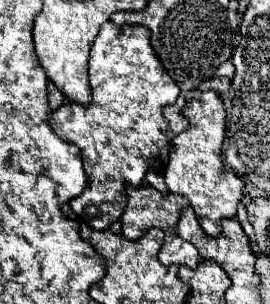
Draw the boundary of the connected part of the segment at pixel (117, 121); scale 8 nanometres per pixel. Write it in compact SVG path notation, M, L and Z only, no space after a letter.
M111 21L103 23L89 57L89 81L93 89L93 101L87 107L81 107L77 103L65 103L57 111L51 113L51 129L57 137L61 137L67 143L73 143L81 151L83 167L87 173L87 187L85 191L75 197L69 205L79 217L81 223L89 225L91 229L103 231L111 223L119 221L121 215L117 215L117 199L121 197L121 185L133 185L141 187L145 173L149 169L165 171L169 161L169 141L167 141L167 119L163 117L163 105L173 103L179 97L177 83L167 75L161 61L155 57L149 33L147 29L139 27L127 27L119 29L111 25Z

